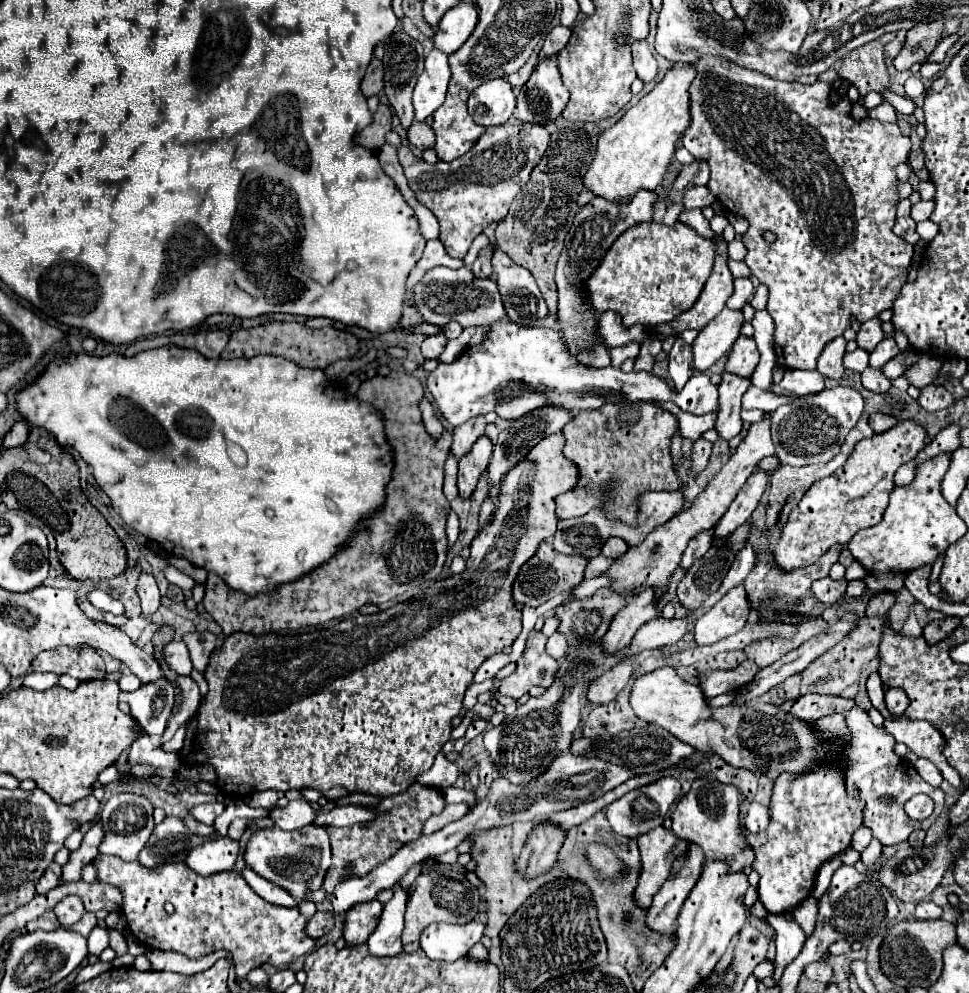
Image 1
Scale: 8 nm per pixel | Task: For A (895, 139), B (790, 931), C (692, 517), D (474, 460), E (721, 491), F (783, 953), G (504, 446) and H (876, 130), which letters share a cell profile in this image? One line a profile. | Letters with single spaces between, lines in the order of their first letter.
A H
B F
C E
D
G

